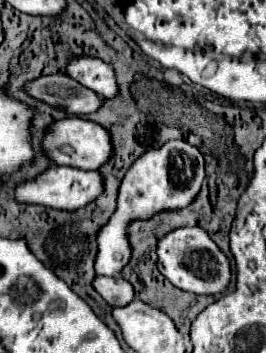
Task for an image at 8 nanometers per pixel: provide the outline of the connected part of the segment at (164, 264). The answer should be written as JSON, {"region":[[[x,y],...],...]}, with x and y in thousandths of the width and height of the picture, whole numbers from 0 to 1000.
{"region":[[[673,643],[620,660],[590,688],[590,762],[658,813],[688,824],[726,824],[741,836],[831,830],[853,819],[868,790],[861,734],[756,643]]]}

